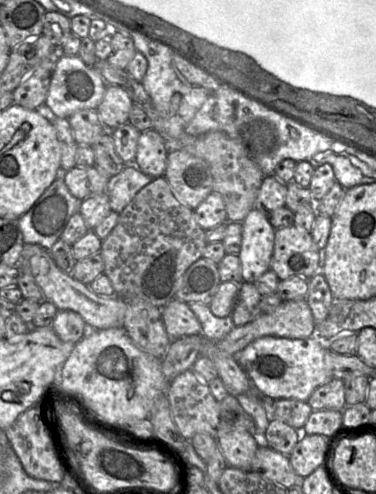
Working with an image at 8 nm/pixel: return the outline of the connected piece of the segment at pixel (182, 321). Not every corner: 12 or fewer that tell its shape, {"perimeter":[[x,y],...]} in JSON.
{"perimeter":[[174,299],[161,309],[171,340],[202,335],[188,304]]}

